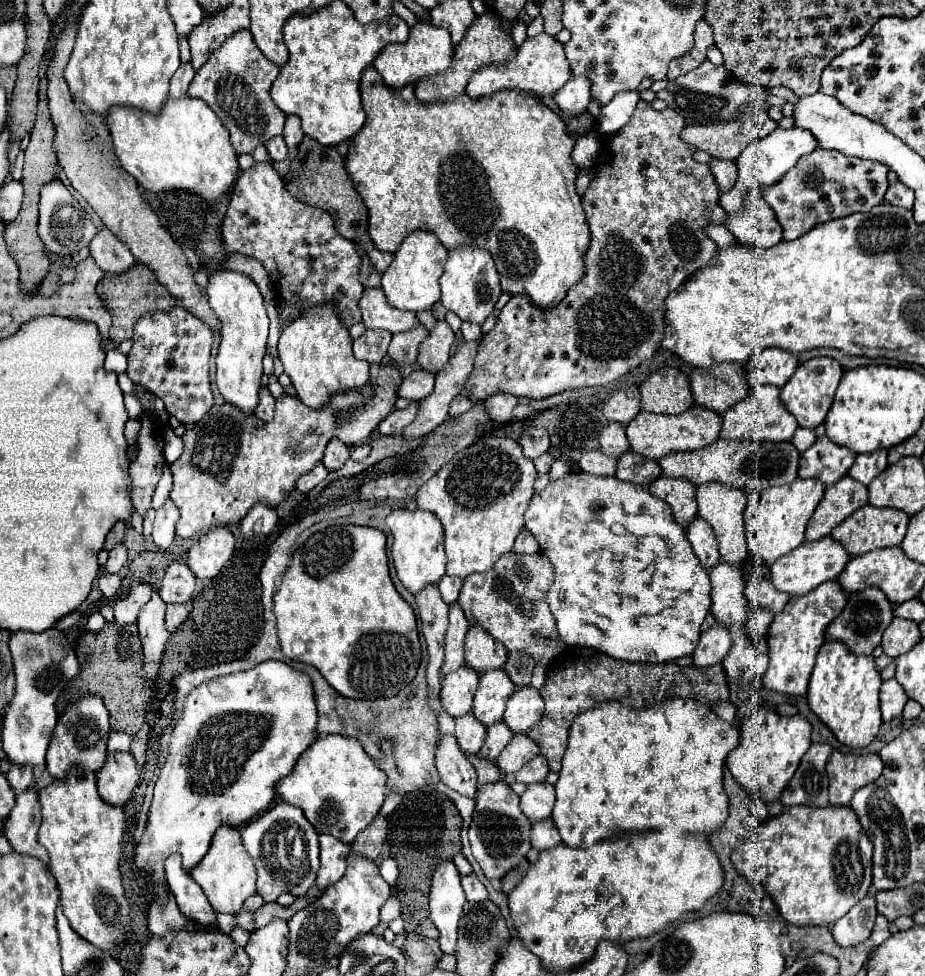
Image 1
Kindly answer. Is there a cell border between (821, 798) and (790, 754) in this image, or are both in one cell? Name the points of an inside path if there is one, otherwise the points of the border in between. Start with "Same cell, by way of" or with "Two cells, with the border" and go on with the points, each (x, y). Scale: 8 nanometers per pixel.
Two cells, with the border (779, 800), (781, 791), (790, 783), (794, 772), (798, 769), (802, 756), (810, 749), (812, 742)

